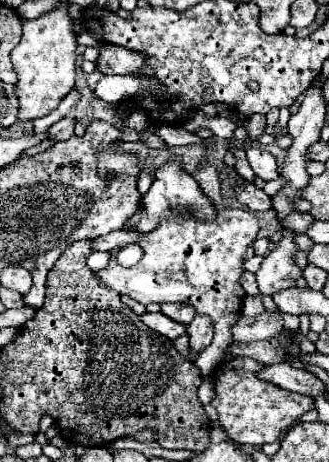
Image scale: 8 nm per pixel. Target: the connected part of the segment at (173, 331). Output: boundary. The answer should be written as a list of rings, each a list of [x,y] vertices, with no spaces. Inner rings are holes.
[[[147,312],[147,314],[141,316],[141,320],[143,320],[151,330],[163,334],[163,336],[169,338],[169,340],[175,340],[175,338],[187,334],[187,326],[183,326],[183,324],[167,318],[167,316],[161,314],[161,312],[157,312],[157,314],[149,314],[149,312]]]

